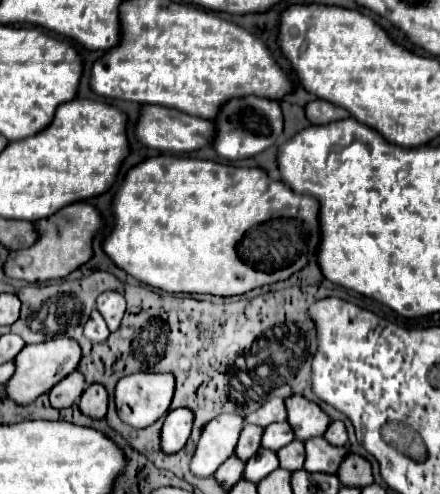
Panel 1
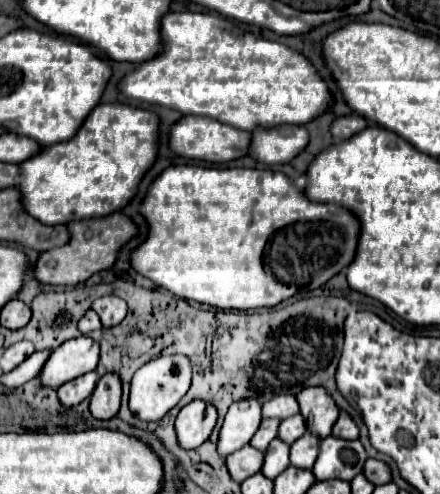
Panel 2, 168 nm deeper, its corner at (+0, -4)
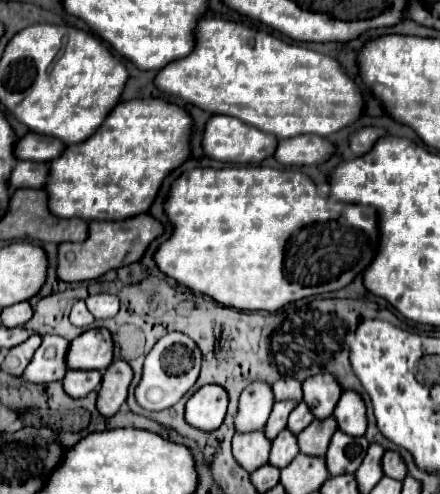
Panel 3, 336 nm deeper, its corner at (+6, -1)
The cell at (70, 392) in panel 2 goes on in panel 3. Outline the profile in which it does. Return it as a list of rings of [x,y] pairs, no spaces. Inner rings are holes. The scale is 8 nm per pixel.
[[[68,371],[66,377],[64,377],[64,391],[74,397],[74,399],[80,399],[80,397],[86,397],[90,391],[94,391],[102,381],[102,373],[100,371]]]

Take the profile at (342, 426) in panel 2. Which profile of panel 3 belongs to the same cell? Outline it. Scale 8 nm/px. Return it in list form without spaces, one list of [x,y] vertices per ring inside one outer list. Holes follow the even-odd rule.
[[[344,391],[332,415],[338,421],[340,431],[356,437],[362,437],[366,433],[366,427],[368,427],[366,405],[356,391]]]

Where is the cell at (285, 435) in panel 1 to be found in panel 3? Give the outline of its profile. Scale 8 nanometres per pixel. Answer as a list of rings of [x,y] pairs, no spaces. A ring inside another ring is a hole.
[[[302,401],[292,413],[290,413],[290,419],[288,419],[288,429],[292,429],[296,435],[302,431],[302,429],[306,429],[310,423],[312,423],[312,419],[314,419],[314,415],[312,415],[312,411],[308,409],[308,405]]]

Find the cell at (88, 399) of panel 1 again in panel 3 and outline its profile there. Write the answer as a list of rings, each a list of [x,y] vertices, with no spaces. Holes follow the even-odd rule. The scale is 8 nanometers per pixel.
[[[116,359],[104,373],[102,377],[102,387],[98,393],[98,411],[104,417],[112,417],[122,403],[128,397],[128,387],[134,379],[134,371],[132,367],[124,361],[124,359]]]

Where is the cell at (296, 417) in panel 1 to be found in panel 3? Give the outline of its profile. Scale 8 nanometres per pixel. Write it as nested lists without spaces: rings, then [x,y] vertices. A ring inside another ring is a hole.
[[[320,373],[304,381],[304,401],[318,419],[332,415],[340,395],[342,387],[332,373]]]

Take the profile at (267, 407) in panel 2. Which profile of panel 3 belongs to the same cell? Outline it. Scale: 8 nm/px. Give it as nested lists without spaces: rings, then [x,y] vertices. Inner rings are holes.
[[[280,379],[272,385],[276,401],[278,399],[296,399],[302,401],[302,383],[294,381],[294,379]]]

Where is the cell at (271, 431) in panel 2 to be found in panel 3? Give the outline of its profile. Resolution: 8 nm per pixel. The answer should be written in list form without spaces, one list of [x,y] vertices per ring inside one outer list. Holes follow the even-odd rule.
[[[276,401],[274,403],[274,409],[270,413],[270,419],[268,419],[268,425],[264,427],[264,433],[268,433],[268,439],[274,439],[284,427],[286,427],[286,421],[288,421],[288,415],[290,411],[298,405],[298,401]]]

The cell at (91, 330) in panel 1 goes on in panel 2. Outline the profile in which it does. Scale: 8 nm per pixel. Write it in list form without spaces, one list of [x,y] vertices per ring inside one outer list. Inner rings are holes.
[[[88,310],[88,312],[84,314],[84,318],[78,322],[78,330],[80,330],[82,334],[90,334],[90,332],[94,332],[94,330],[102,330],[102,324],[100,324],[98,314],[96,314],[94,310]]]

